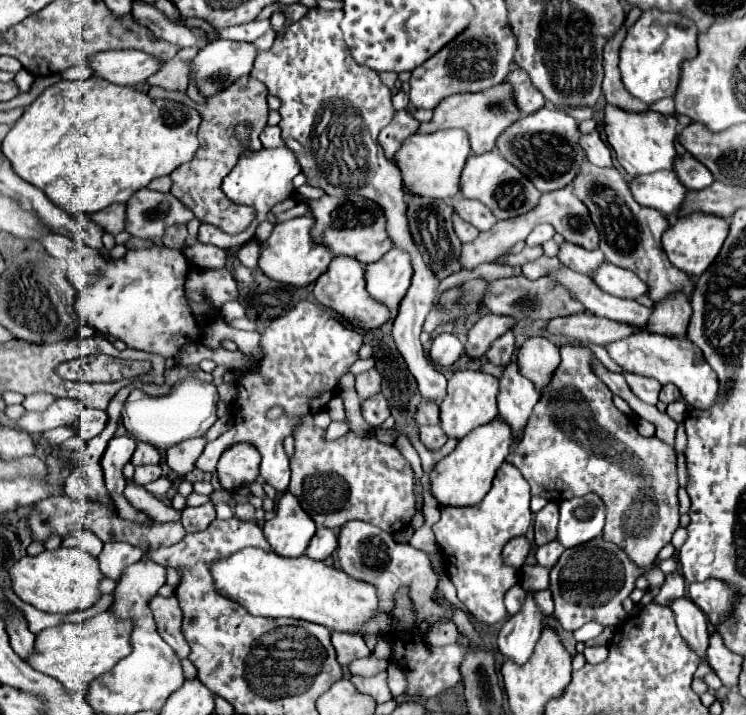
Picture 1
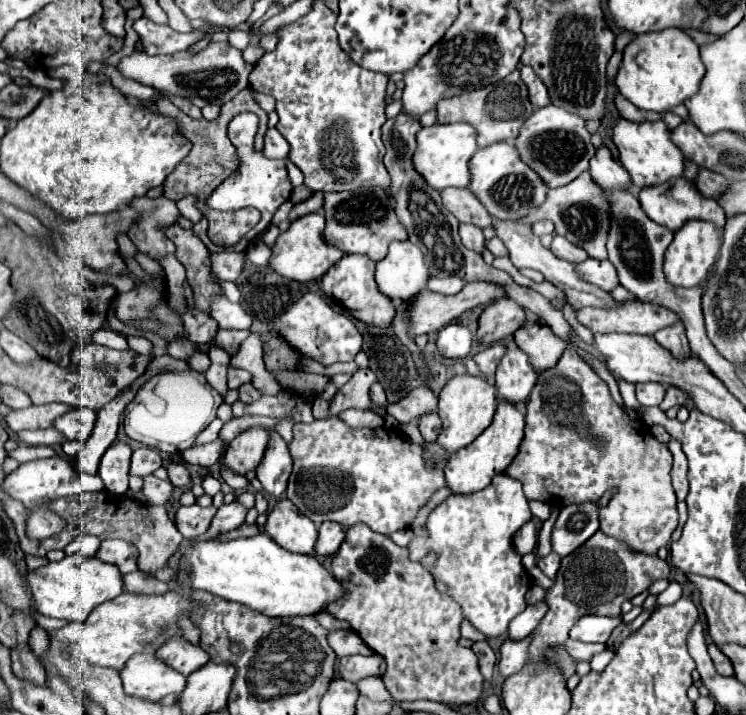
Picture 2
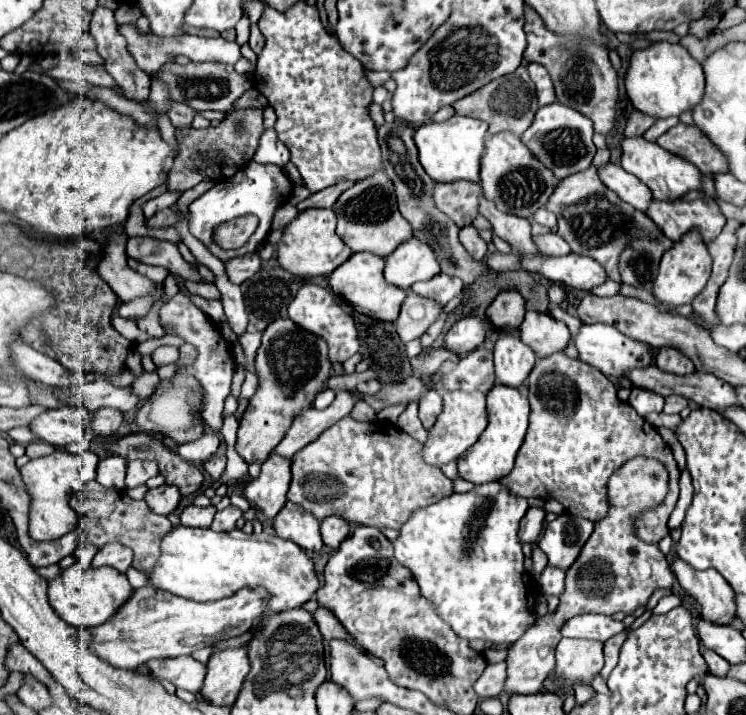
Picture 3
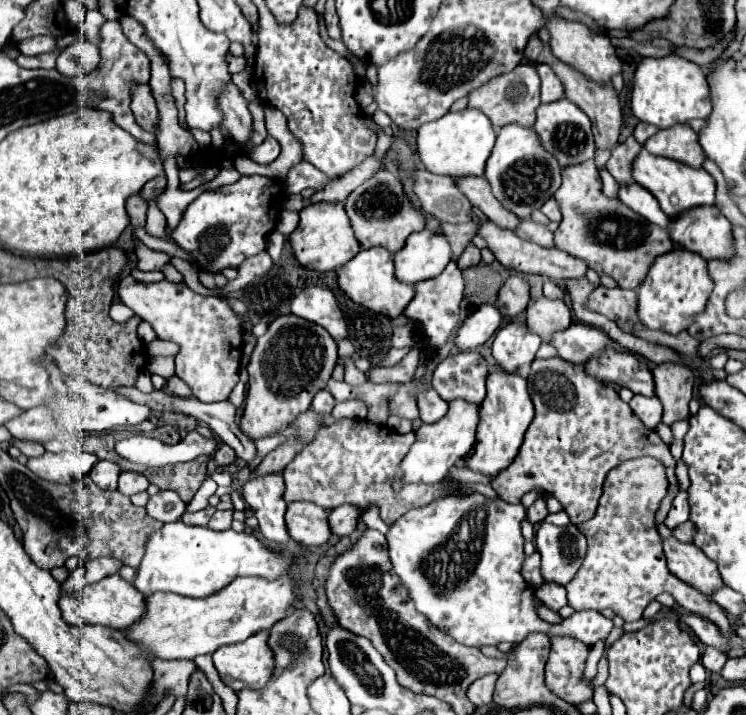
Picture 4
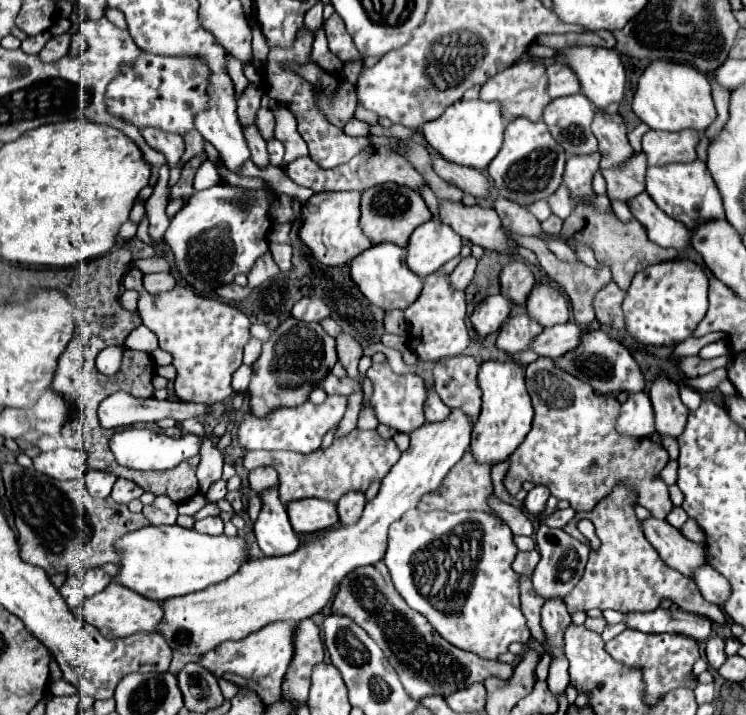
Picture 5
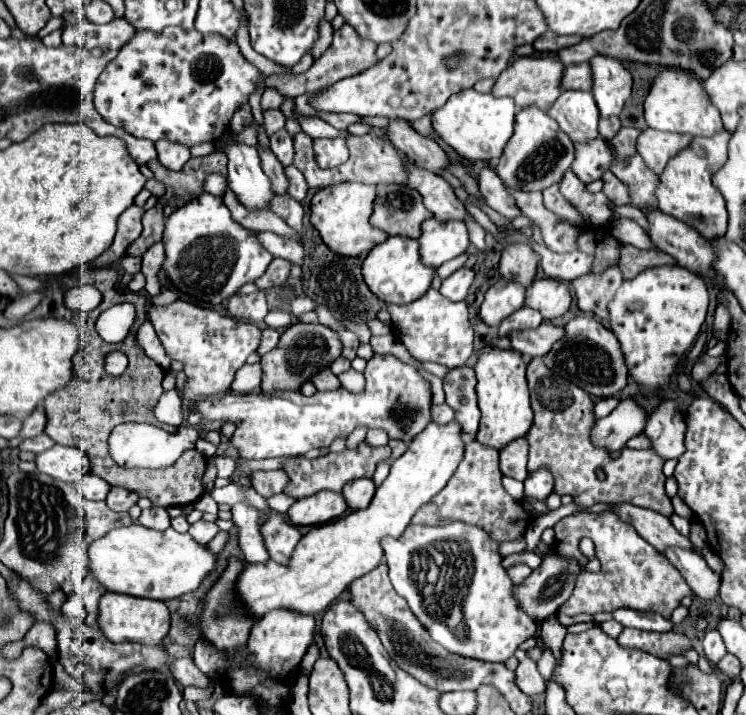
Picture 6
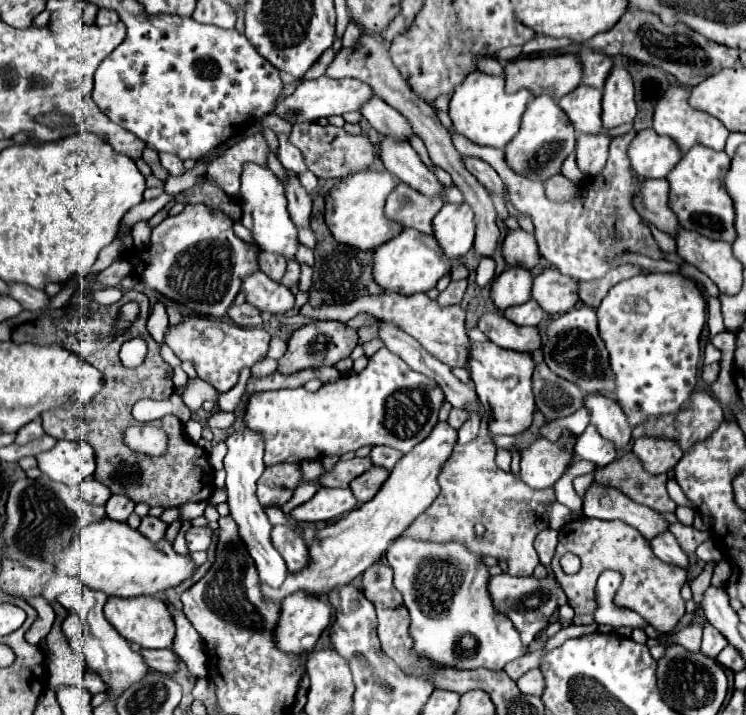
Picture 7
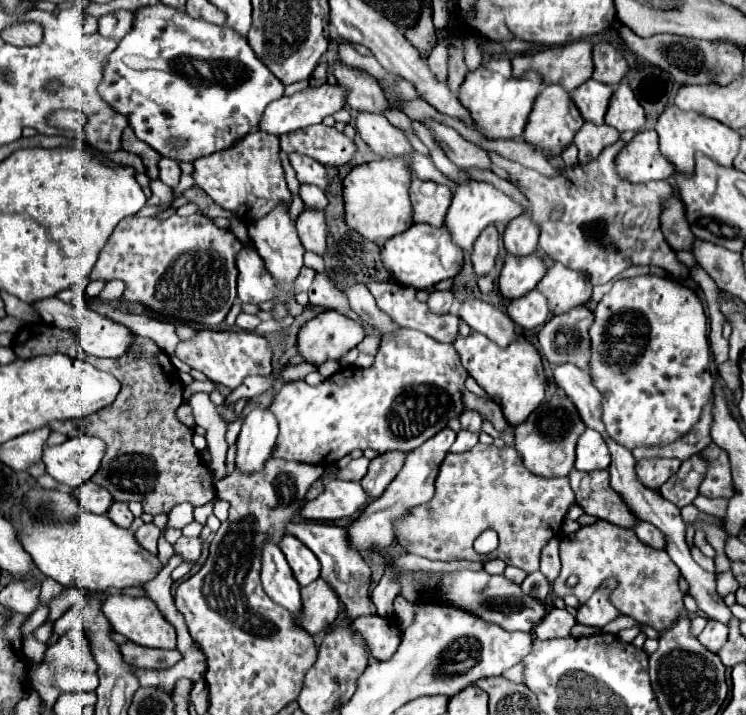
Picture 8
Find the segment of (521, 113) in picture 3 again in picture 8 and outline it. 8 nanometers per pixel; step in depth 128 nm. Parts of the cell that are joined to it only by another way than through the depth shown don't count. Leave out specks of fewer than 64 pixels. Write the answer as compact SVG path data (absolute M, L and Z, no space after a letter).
M578 40L562 48L540 50L536 54L520 54L512 58L512 74L522 76L528 70L540 72L544 84L560 84L566 92L572 92L594 72L592 44Z

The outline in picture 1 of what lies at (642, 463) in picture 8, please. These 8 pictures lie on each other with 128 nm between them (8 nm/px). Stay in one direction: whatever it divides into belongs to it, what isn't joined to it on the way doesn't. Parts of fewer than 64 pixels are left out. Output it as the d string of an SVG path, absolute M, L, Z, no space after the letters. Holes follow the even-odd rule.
M684 292L668 296L660 304L654 304L654 314L650 318L650 332L666 336L684 336L692 316L692 306ZM672 384L662 386L662 390L660 390L660 400L662 400L662 402L670 404L670 402L680 400L680 398L682 398L682 394L680 394L680 390L678 390L676 386L672 386Z

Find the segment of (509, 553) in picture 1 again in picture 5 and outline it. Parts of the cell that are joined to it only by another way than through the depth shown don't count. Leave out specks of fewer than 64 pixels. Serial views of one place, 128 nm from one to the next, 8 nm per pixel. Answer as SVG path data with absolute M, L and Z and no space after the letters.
M536 486L534 490L530 490L526 500L524 500L524 508L528 510L528 514L532 514L532 516L542 514L544 508L546 508L548 496L550 496L550 492L548 492L546 486Z

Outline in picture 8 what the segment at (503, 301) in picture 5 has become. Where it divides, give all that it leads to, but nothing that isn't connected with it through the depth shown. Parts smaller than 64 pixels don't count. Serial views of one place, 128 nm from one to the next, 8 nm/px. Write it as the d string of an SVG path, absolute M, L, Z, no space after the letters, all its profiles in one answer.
M508 254L506 264L498 278L498 290L504 298L516 300L516 296L522 296L524 292L532 292L532 288L536 288L536 284L542 280L544 274L546 274L546 266L542 258L538 258L536 254L522 258Z

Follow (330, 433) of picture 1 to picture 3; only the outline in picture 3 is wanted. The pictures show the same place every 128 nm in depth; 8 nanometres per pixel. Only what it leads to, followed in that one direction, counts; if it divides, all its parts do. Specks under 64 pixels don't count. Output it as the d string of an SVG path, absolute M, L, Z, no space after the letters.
M358 402L358 404L352 408L350 416L352 416L354 420L360 420L360 422L376 422L376 412L370 408L370 404L364 404L364 402Z

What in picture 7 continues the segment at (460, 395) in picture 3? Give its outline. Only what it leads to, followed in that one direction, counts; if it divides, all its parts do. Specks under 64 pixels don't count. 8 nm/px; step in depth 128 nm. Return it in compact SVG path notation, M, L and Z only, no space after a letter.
M438 422L436 428L408 454L404 454L396 466L392 468L386 484L378 490L378 494L362 504L358 510L348 512L336 522L318 530L316 540L308 544L310 560L308 568L300 572L288 572L284 584L280 588L268 588L262 584L264 600L282 602L292 592L308 592L312 596L328 596L328 592L336 586L344 586L360 576L366 568L378 562L388 546L410 526L410 522L422 514L440 494L438 476L452 454L456 444L456 430L452 430L446 422Z

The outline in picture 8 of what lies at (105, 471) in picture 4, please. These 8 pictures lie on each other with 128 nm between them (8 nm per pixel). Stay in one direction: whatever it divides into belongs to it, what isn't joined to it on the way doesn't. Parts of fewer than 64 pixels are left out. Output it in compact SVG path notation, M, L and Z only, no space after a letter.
M88 480L88 484L80 484L74 490L74 496L82 504L82 508L88 510L88 512L92 512L92 514L106 514L108 508L110 508L110 504L112 504L110 492L106 488L100 488L92 480Z

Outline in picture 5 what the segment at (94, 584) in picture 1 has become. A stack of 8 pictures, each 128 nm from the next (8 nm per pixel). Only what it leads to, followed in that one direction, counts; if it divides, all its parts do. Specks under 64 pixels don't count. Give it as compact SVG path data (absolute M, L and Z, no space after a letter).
M112 580L100 594L86 598L84 604L72 612L86 624L100 628L100 632L110 638L124 638L124 636L132 636L136 632L154 632L156 624L162 620L162 608L158 602L148 600L148 598L140 596L138 592L132 592L130 588L124 588L116 580Z

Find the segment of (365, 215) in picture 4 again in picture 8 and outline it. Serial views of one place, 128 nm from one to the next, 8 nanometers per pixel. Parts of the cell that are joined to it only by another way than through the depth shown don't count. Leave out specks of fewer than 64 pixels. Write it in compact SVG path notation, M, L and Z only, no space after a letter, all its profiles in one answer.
M418 178L410 184L410 200L412 200L412 218L418 224L430 224L430 226L444 226L444 216L448 212L448 206L452 202L452 190L448 186L436 184L432 194L424 194L422 182Z

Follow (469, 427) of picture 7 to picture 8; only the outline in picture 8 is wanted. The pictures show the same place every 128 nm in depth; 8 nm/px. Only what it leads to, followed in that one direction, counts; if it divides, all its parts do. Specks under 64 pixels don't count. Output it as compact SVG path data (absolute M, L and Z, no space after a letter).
M460 430L458 436L456 436L456 442L454 442L452 448L450 448L450 452L466 452L466 450L470 450L476 442L478 442L478 434L476 434L476 432Z

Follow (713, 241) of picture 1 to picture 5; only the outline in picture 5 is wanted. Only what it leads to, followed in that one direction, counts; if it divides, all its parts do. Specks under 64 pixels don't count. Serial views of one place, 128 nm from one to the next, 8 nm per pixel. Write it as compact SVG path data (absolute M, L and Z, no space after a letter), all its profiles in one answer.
M688 258L652 264L634 276L622 308L626 316L626 330L634 340L652 346L676 346L692 336L698 322L706 316L708 276L700 264Z

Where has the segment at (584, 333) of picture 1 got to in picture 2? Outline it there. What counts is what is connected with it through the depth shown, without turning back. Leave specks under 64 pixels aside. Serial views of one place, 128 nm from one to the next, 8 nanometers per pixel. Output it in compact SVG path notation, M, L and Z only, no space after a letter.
M624 302L616 310L606 308L582 308L576 312L576 320L592 332L626 332L626 334L648 334L666 328L678 320L678 316L662 306L646 302Z

